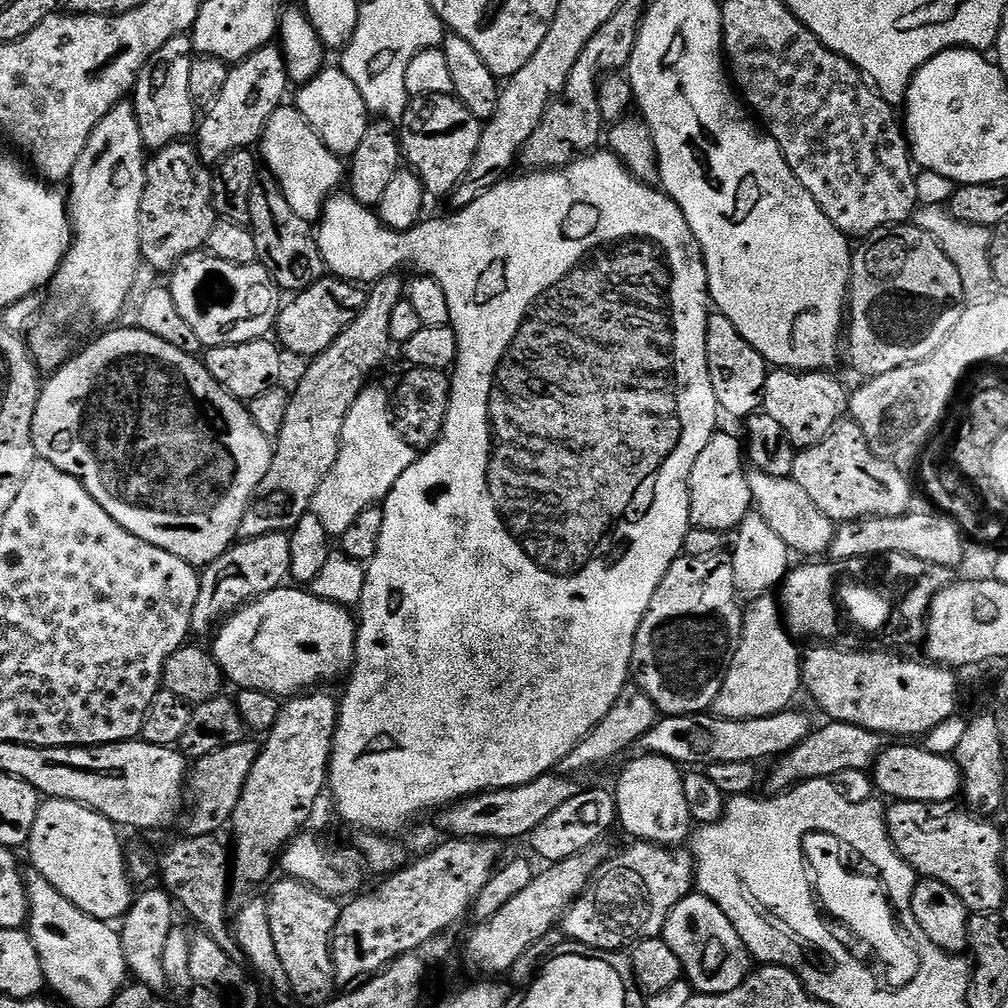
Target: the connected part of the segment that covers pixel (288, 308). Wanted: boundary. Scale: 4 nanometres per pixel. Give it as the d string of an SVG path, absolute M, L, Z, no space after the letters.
M325 278L307 288L305 292L295 293L289 300L292 301L289 304L287 301L281 307L280 316L276 319L275 335L280 335L279 343L285 353L293 352L296 356L315 358L328 349L330 342L334 342L334 338L338 338L338 334L342 334L342 330L346 330L346 326L350 326L350 322L354 322L354 318L358 318L362 306L366 306L368 301L368 292L363 287L346 280Z

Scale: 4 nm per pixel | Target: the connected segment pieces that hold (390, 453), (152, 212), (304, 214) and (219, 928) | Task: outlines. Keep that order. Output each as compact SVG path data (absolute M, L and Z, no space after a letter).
M365 387L360 397L350 406L350 414L346 414L346 422L340 439L338 462L326 474L322 486L312 499L311 515L326 526L329 537L339 538L362 514L362 510L379 505L388 499L392 487L410 470L410 466L418 459L417 449L411 448L398 434L392 422L390 396L380 388Z
M188 142L171 144L159 149L153 156L156 157L153 160L151 157L144 169L144 193L138 214L140 259L157 274L168 274L178 262L182 262L182 258L199 253L208 243L210 230L214 230L218 217L212 201L213 169L205 164L199 151Z
M281 106L270 118L264 135L260 137L258 152L263 167L272 173L282 194L286 194L290 210L294 210L294 214L303 220L319 221L324 212L324 204L345 179L345 161L327 148L295 106Z
M181 835L181 840L176 840L164 852L164 857L158 860L158 876L162 881L163 887L169 896L177 905L180 904L196 919L196 924L201 933L210 938L214 938L214 942L218 942L218 946L222 946L222 950L226 950L226 954L231 960L240 960L240 947L236 941L236 933L230 927L230 912L228 916L228 880L230 884L230 852L219 844L216 836L190 836Z

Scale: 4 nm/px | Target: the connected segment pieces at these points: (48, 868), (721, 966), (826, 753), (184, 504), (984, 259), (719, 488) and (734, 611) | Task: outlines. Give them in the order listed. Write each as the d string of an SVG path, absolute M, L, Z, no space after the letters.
M47 799L41 803L28 843L33 867L84 913L105 922L123 919L132 905L134 886L117 833L115 824L92 808Z
M693 894L682 898L678 906L668 916L668 921L662 933L663 940L668 943L670 950L678 954L684 967L684 976L697 993L726 994L746 979L753 971L754 961L748 955L748 947L742 942L738 930L722 914L722 910L709 898Z
M829 721L825 725L822 730L813 731L799 747L775 763L777 766L771 772L768 782L773 793L783 793L795 787L796 783L802 780L812 782L817 779L834 778L836 774L850 770L868 769L869 771L890 744L889 739L883 733L868 731L853 724Z
M140 327L137 328L121 328L108 330L105 336L100 336L85 352L77 351L75 355L69 358L61 368L56 369L43 381L40 390L40 401L36 403L36 413L34 414L34 422L32 423L32 441L36 447L36 454L39 459L50 462L54 466L58 466L58 470L62 470L66 474L70 474L75 480L87 490L93 498L98 502L98 506L102 506L102 510L106 510L106 514L110 514L110 518L114 518L114 522L118 522L127 532L134 534L138 538L142 538L146 542L150 542L154 546L158 546L162 550L166 550L170 554L178 554L178 558L182 558L187 564L193 566L207 566L213 564L215 560L221 556L228 548L231 548L237 539L240 531L240 514L246 510L250 490L258 486L258 482L262 482L262 478L266 478L266 470L270 470L270 462L274 451L273 441L266 434L262 434L262 430L258 430L258 426L254 426L254 418L250 418L247 407L236 397L229 394L226 389L221 386L216 379L208 372L203 363L197 357L186 354L182 350L178 350L174 346L170 346L170 342L162 342L162 338L154 338L154 334L146 334Z
M932 204L929 208L917 207L910 217L911 223L920 228L954 262L958 274L962 278L962 290L965 301L979 302L981 300L991 300L997 291L994 270L990 266L990 246L992 245L992 232L984 228L981 224L967 224L958 218L954 218L948 213L947 207Z
M718 430L706 442L706 450L694 458L694 470L690 470L688 493L690 494L690 524L702 530L731 532L753 511L752 495L748 493L745 469L740 469L742 444L730 433Z
M681 554L677 556L675 562L670 566L670 570L666 570L666 574L662 578L658 590L654 590L654 598L650 602L650 606L646 610L646 614L642 618L642 622L636 631L634 646L632 647L632 666L630 669L631 683L637 684L638 687L648 695L650 702L654 702L656 711L661 717L698 716L707 713L709 709L711 709L713 702L718 698L718 690L722 690L722 682L730 670L732 659L740 645L740 635L743 629L744 613L742 611L741 601L738 599L731 559L724 554L707 556L706 558L694 558L693 556Z

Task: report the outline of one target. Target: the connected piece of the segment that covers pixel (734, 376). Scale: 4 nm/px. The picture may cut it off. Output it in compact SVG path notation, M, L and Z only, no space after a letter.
M718 310L709 315L706 326L706 362L716 407L723 415L725 412L728 416L747 418L761 411L770 365L754 346L750 346L750 342L746 342L746 338L742 338L742 334L738 334L738 326Z

